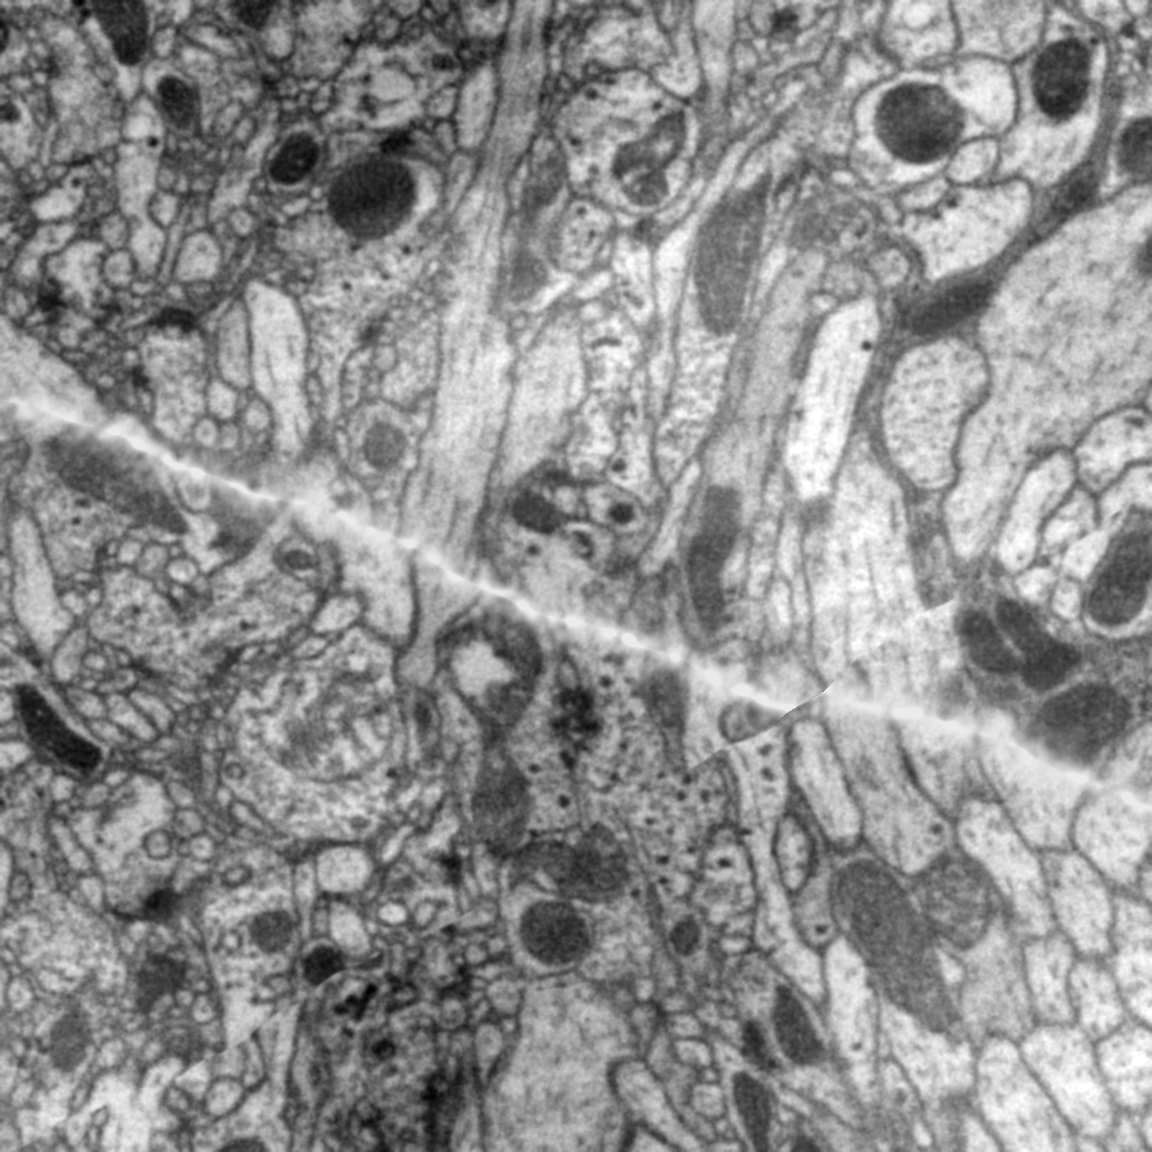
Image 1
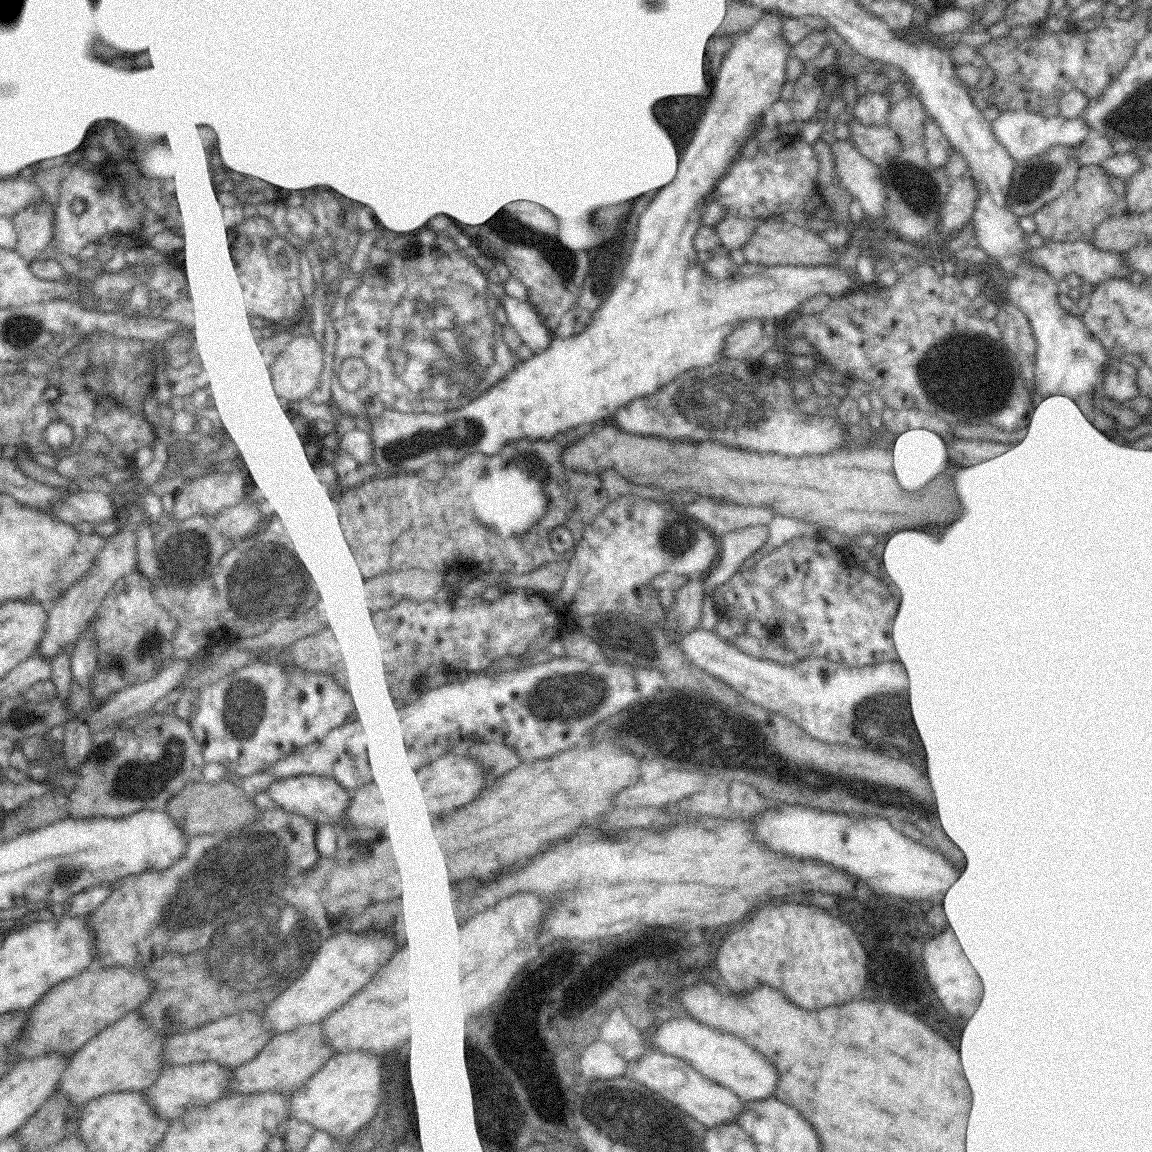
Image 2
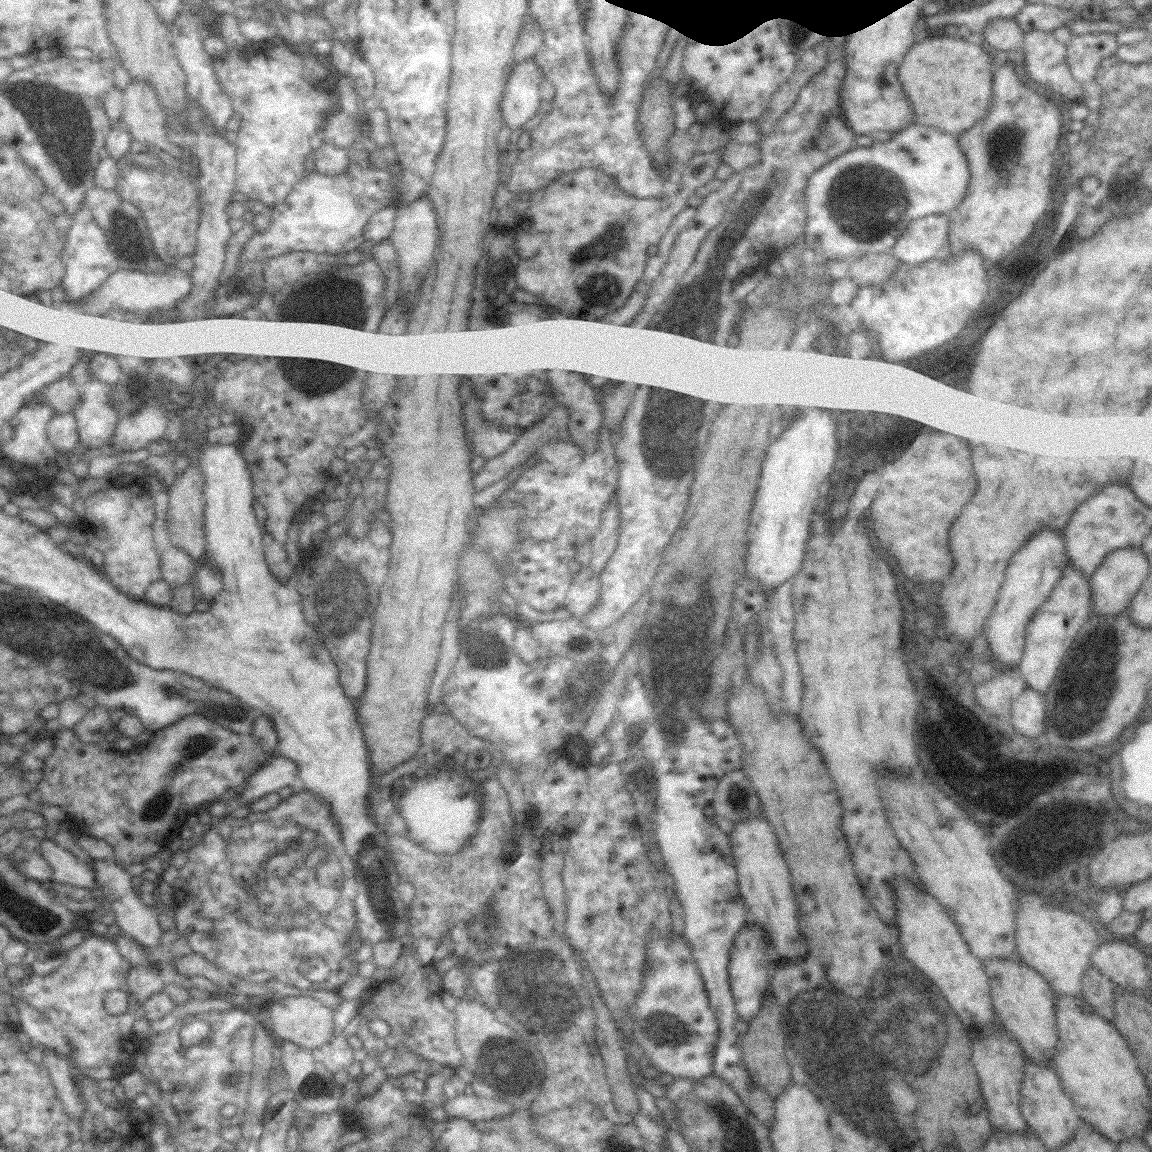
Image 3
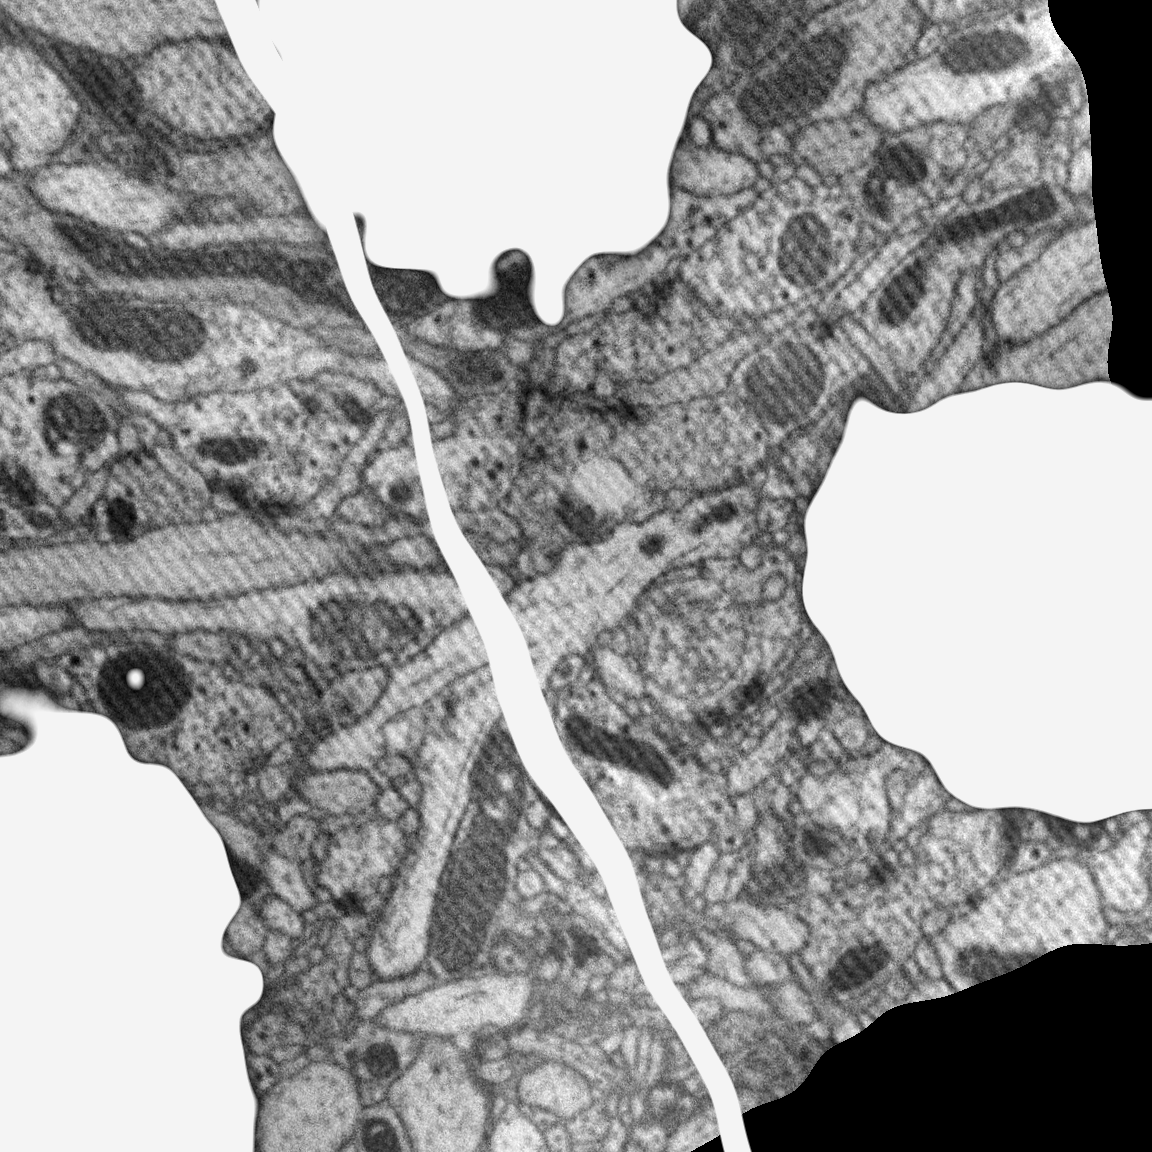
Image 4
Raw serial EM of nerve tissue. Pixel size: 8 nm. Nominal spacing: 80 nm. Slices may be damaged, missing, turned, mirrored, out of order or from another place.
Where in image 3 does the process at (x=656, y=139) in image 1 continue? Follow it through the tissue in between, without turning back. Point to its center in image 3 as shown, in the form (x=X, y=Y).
(x=584, y=243)

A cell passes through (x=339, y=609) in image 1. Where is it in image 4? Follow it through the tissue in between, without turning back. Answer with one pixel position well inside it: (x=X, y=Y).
(x=613, y=669)

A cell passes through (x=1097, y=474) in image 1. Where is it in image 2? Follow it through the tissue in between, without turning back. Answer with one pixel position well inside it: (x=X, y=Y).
(x=785, y=1144)

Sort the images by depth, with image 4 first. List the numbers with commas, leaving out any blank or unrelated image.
4, 2, 3, 1

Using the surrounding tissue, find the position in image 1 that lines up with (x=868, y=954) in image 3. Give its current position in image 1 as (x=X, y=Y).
(x=918, y=831)

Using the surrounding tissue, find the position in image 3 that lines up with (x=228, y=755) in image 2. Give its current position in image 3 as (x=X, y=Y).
(x=711, y=1051)

